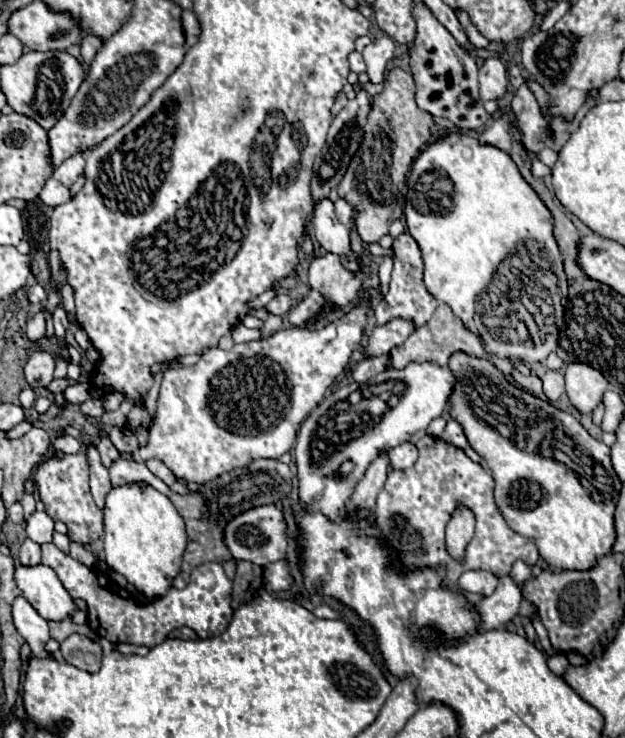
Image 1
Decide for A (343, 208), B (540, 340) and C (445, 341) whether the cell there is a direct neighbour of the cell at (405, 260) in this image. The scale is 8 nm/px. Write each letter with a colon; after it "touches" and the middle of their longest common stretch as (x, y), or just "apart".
A: apart
B: touches (423, 266)
C: touches (427, 320)

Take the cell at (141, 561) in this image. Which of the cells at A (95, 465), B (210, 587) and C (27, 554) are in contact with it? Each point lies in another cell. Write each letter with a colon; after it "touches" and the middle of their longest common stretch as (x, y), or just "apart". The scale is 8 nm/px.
A: touches (105, 496)
B: touches (159, 596)
C: apart

